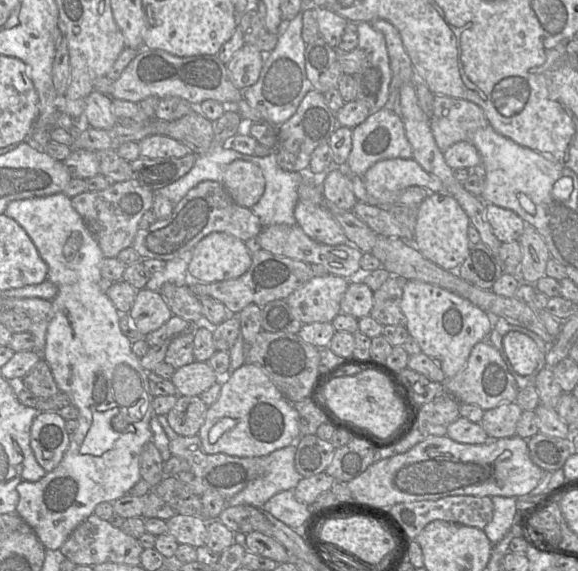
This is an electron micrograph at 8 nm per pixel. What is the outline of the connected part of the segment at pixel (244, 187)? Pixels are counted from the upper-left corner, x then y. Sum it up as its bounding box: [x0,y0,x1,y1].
[221,159,265,209]

